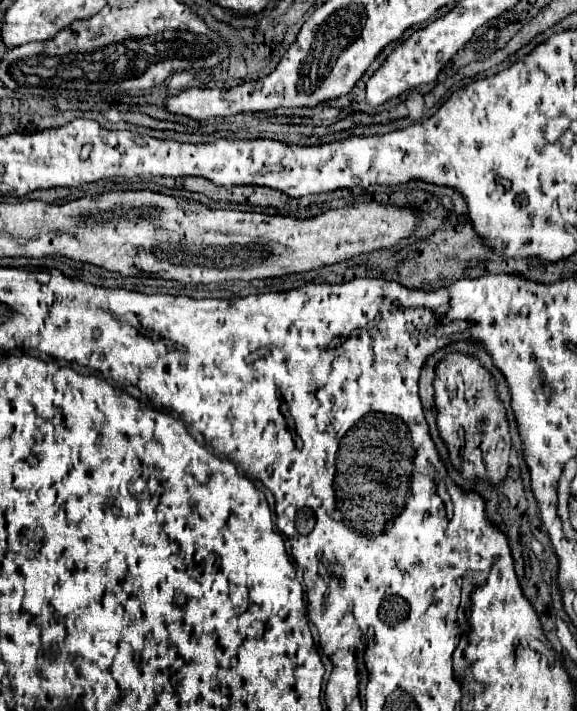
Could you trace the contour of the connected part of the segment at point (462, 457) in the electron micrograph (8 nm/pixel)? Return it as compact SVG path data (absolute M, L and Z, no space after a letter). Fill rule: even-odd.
M449 352L435 368L435 406L441 438L449 448L453 466L459 466L465 478L483 476L491 484L499 484L509 468L511 434L507 412L497 392L493 374L473 356Z

